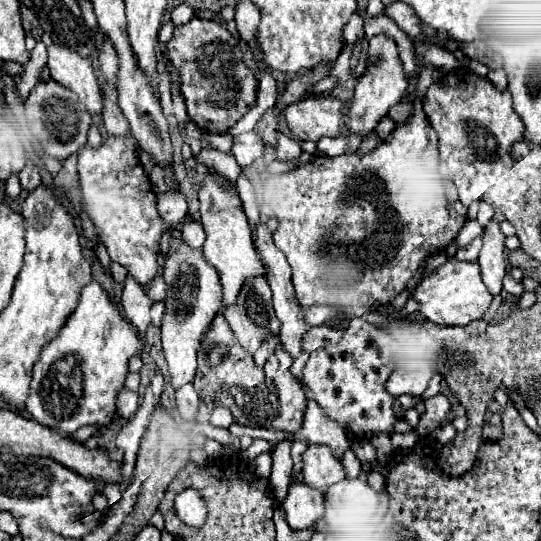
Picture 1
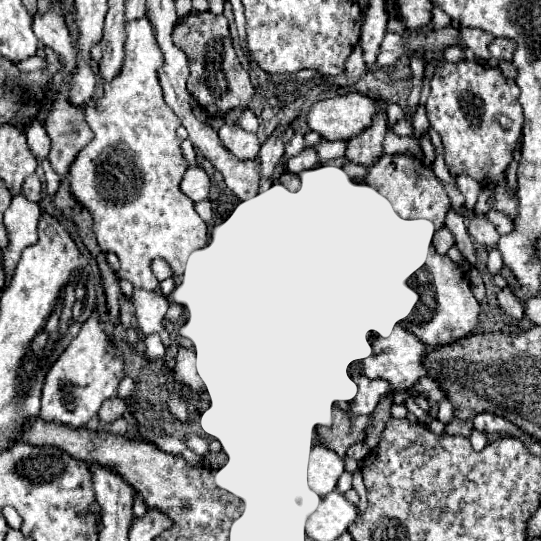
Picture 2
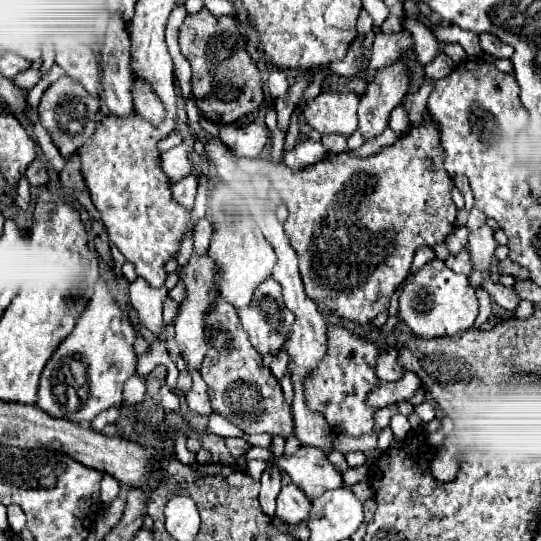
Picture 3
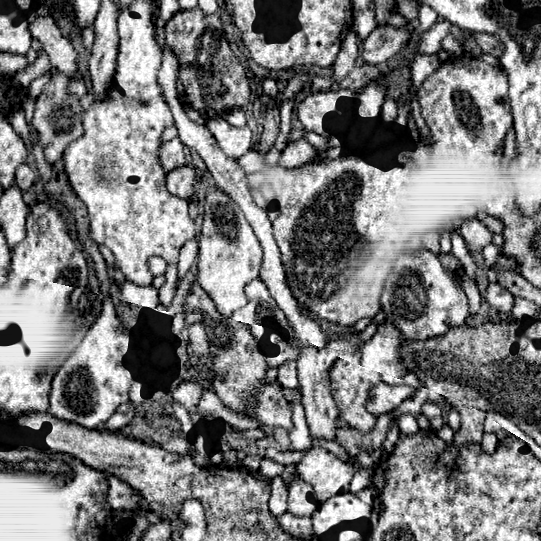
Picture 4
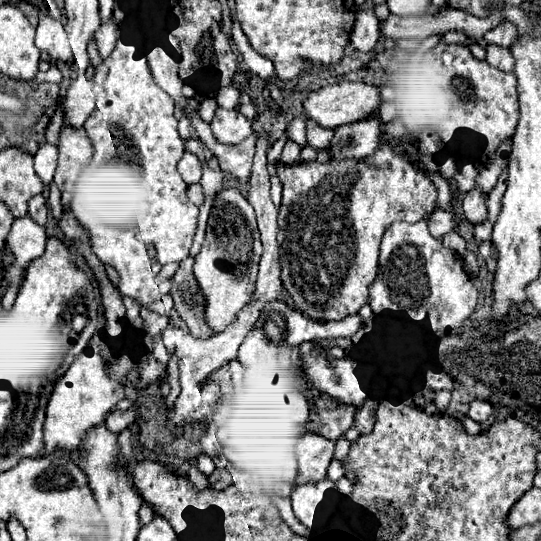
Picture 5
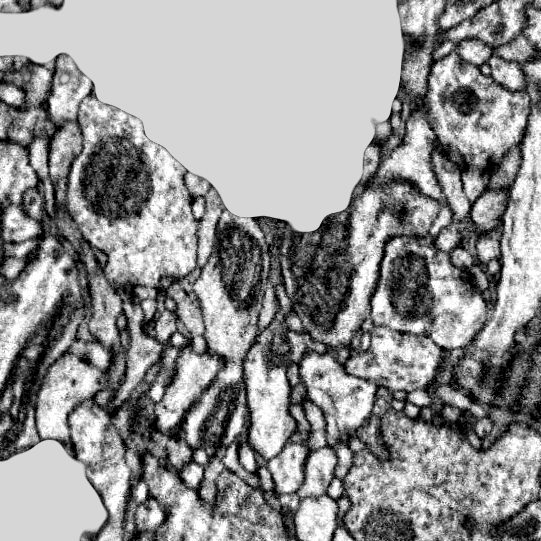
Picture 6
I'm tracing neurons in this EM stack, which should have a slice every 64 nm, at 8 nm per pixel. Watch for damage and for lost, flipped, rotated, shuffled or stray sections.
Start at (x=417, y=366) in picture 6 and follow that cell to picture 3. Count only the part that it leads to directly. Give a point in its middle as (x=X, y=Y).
(x=388, y=369)

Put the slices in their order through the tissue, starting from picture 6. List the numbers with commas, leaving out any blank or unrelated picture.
6, 5, 2, 4, 3, 1

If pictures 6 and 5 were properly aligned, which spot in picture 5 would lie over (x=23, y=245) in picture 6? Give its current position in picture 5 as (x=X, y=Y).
(x=29, y=260)

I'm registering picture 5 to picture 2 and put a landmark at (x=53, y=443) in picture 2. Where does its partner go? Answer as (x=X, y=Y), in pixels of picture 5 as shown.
(x=59, y=458)

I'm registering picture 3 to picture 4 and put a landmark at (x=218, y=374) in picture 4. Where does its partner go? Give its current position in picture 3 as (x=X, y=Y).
(x=208, y=371)

